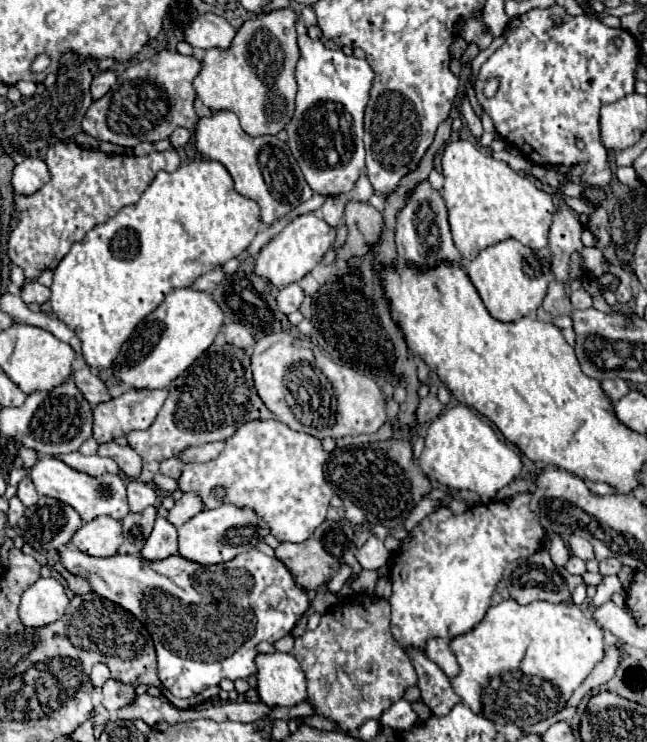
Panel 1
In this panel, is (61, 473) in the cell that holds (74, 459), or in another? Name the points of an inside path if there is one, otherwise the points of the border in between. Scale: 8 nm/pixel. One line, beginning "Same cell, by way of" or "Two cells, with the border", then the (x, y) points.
Two cells, with the border (57, 457), (65, 462), (65, 464), (71, 466), (71, 468), (89, 474), (89, 476), (99, 477), (108, 473), (121, 474)

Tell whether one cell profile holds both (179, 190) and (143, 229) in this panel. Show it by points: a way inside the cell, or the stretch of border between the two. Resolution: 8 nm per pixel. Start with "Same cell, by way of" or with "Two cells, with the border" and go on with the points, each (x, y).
Same cell, by way of (164, 195)

